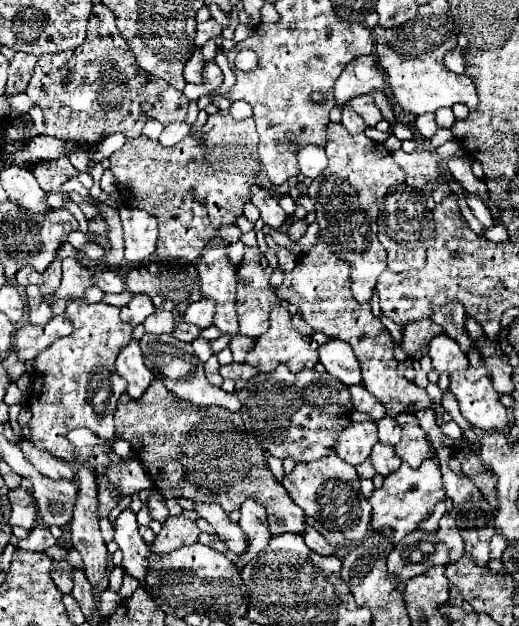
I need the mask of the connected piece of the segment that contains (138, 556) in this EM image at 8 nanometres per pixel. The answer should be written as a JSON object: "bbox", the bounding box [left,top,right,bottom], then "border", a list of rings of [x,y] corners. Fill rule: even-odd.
{"bbox":[115,509,149,587],"border":[[[125,509],[115,521],[115,543],[123,553],[123,571],[135,577],[145,587],[145,577],[149,571],[149,549],[137,531],[137,519],[131,509]]]}

